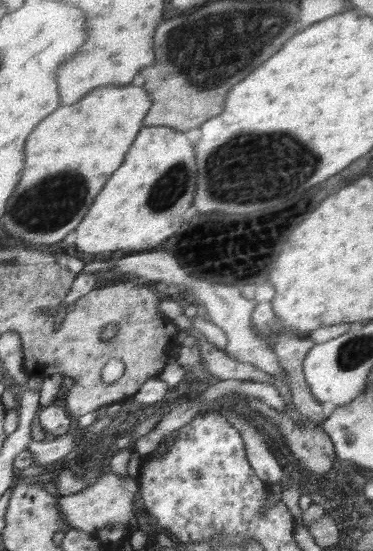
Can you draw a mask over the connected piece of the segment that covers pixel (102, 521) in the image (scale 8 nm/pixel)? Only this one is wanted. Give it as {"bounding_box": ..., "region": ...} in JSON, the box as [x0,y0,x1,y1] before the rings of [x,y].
{"bounding_box":[57,470,140,535],"region":[[[110,470],[110,473],[96,478],[95,484],[89,484],[89,487],[81,493],[71,496],[57,495],[57,505],[62,512],[62,518],[65,518],[65,523],[69,523],[73,529],[94,535],[99,528],[103,528],[107,524],[121,524],[121,526],[127,526],[127,532],[132,535],[140,529],[139,522],[132,513],[133,499],[137,493],[137,480],[133,480],[129,476],[115,475]]]}

